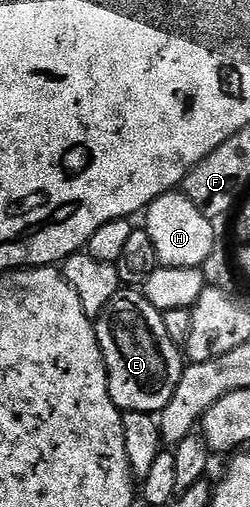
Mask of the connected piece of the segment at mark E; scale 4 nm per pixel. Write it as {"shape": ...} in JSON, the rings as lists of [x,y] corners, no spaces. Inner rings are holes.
{"shape":[[[134,288],[119,290],[108,308],[96,320],[98,343],[106,361],[108,388],[119,410],[157,415],[172,400],[184,369],[184,354],[179,343],[168,336],[162,311],[157,310]]]}

